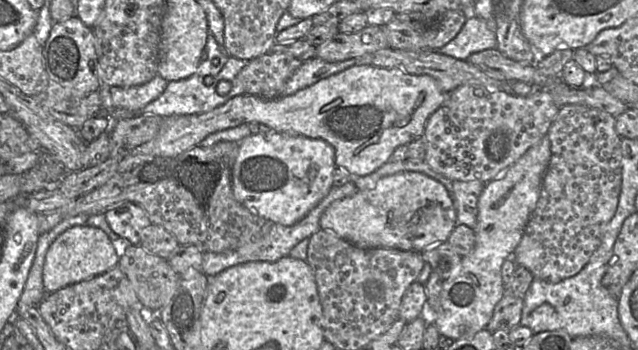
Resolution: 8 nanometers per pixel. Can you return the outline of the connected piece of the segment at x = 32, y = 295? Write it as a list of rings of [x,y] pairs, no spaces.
[[[105,213],[88,216],[86,214],[79,214],[71,217],[66,217],[61,220],[50,231],[40,235],[34,260],[30,268],[25,286],[21,293],[21,297],[17,303],[17,309],[20,307],[37,306],[47,293],[43,284],[43,267],[46,253],[54,240],[67,229],[73,226],[85,225],[87,223],[96,224],[103,227],[110,239],[113,241],[117,250],[119,259],[125,253],[127,248],[127,241],[117,235],[106,221]]]

